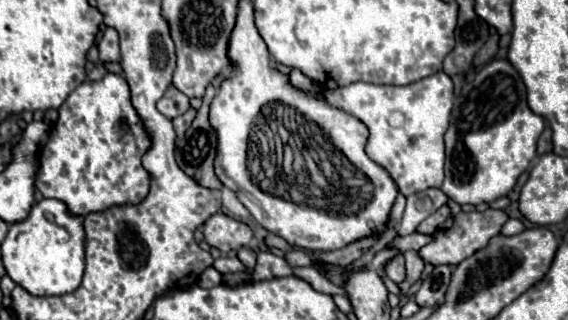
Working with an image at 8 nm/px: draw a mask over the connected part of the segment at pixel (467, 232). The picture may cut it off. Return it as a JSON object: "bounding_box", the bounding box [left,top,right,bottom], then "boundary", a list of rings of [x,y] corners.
{"bounding_box":[420,209,508,265],"boundary":[[[486,209],[484,213],[478,213],[478,211],[464,213],[464,211],[460,211],[458,215],[452,215],[434,233],[434,241],[430,245],[422,247],[420,255],[426,263],[432,263],[432,265],[458,265],[468,255],[474,255],[476,251],[480,251],[480,247],[486,247],[488,239],[496,237],[506,221],[508,221],[508,215],[504,211],[496,211],[496,209]]]}

